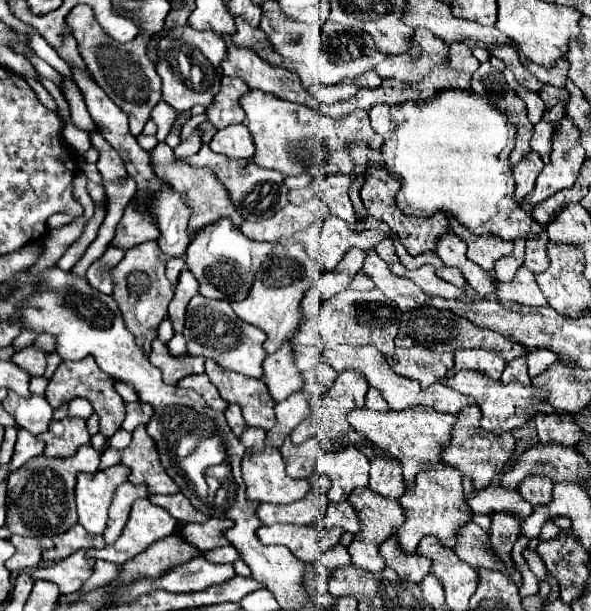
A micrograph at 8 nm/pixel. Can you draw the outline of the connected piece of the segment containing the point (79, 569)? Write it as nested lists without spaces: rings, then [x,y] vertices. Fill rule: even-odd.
[[[80,549],[54,565],[36,567],[34,571],[30,571],[30,575],[34,581],[38,581],[38,579],[52,581],[58,585],[62,595],[70,595],[70,593],[78,591],[82,587],[82,583],[92,575],[92,565],[94,565],[94,559],[88,559],[86,551]]]

